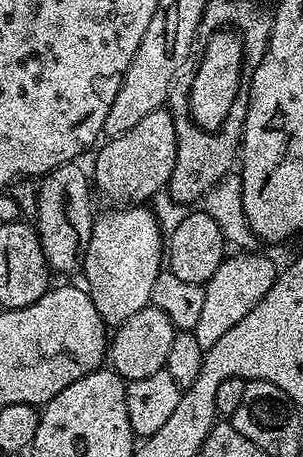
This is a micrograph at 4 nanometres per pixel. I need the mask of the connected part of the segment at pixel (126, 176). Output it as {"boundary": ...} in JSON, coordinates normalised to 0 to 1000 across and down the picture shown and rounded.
{"boundary":[[[538,234],[475,252],[436,287],[383,295],[310,344],[304,405],[376,453],[426,453],[492,442],[508,425],[531,422],[561,403],[568,365],[581,365],[581,269],[558,236]]]}

